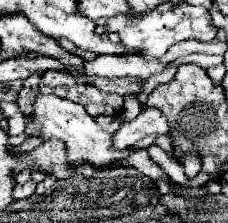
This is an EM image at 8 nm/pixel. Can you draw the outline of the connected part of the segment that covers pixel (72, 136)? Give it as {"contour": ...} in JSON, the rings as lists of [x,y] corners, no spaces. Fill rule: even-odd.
{"contour":[[[37,94],[33,104],[33,114],[25,122],[25,134],[27,136],[39,136],[43,140],[61,140],[67,150],[71,152],[69,158],[73,160],[85,160],[93,166],[109,166],[115,160],[125,158],[131,150],[111,150],[111,134],[103,132],[99,124],[85,112],[81,104],[75,104],[71,100],[51,96],[51,94]]]}

